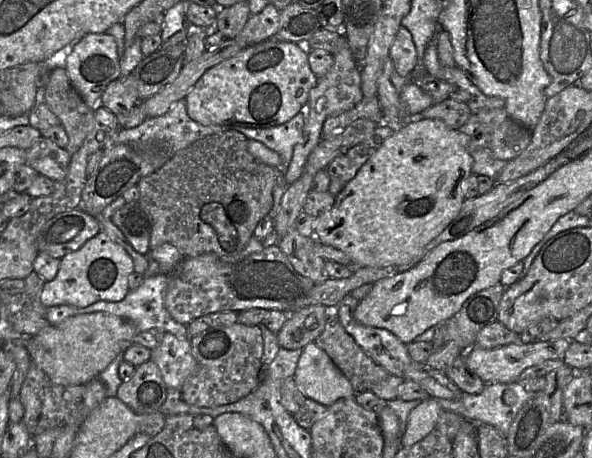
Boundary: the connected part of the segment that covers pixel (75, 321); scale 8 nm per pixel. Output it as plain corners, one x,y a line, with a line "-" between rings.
94,312
70,316
56,325
45,327
37,335
30,336
25,347
31,359
52,382
59,385
84,385
98,377
119,354
133,345
137,334
136,328
128,321
110,313

